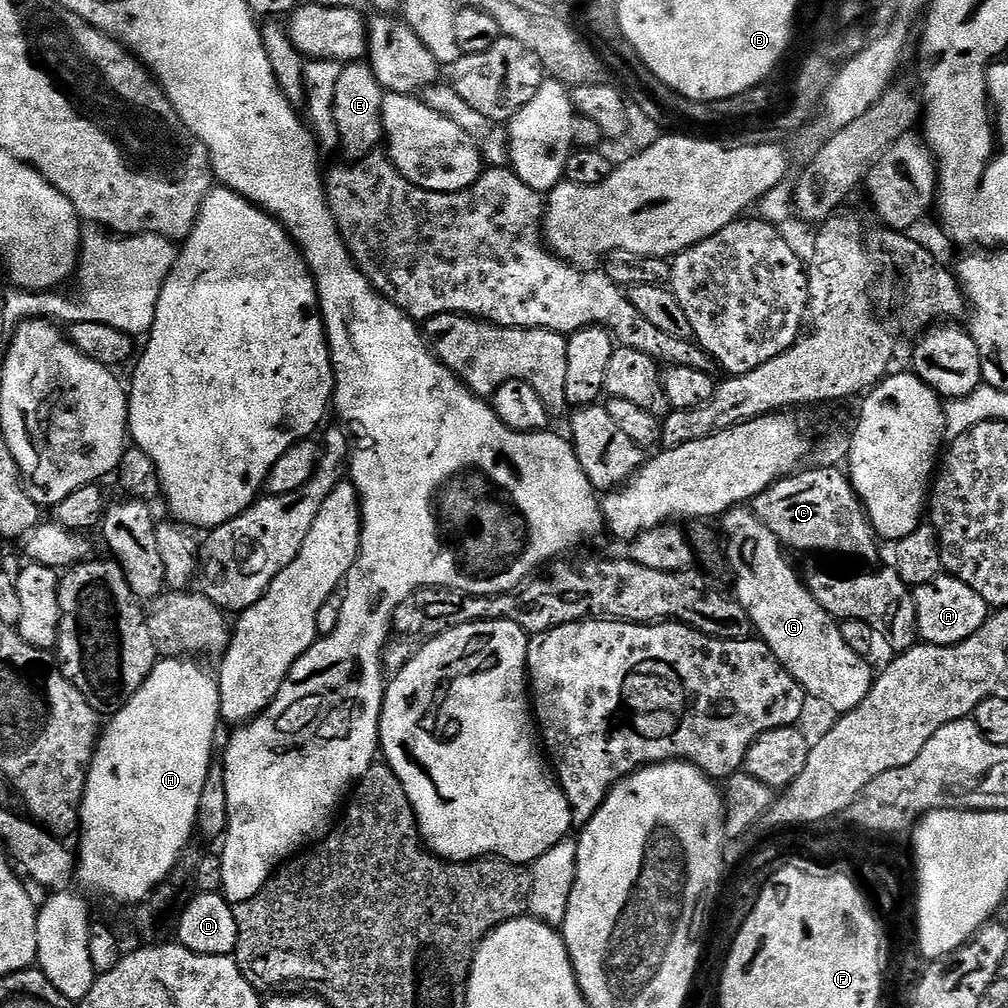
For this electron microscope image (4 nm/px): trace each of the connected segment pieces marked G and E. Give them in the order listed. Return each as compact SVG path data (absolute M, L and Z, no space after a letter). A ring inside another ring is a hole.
M737 506L732 508L730 511L724 513L722 523L724 523L724 536L722 532L722 540L723 543L724 540L728 543L728 568L732 571L732 584L736 587L736 592L734 591L734 599L742 605L742 607L746 610L746 614L752 620L755 635L764 641L766 647L772 652L772 656L795 678L796 681L799 682L800 685L804 687L805 693L807 693L811 699L813 696L814 699L821 700L826 707L833 708L833 710L836 711L836 714L843 714L845 712L849 712L850 710L854 710L859 706L859 704L861 704L861 702L864 701L866 694L872 688L874 671L872 672L871 666L868 665L869 661L865 659L865 657L854 654L854 650L850 650L850 646L846 646L846 642L842 642L842 634L840 633L839 623L837 623L833 617L829 616L828 612L825 611L822 606L818 606L816 599L809 594L802 576L800 580L799 574L796 573L790 565L788 565L788 560L784 557L786 552L782 547L779 538L776 537L763 522L761 522L751 507Z
M353 62L341 67L338 86L334 89L334 131L340 139L339 151L344 152L345 161L361 160L381 147L384 140L382 102L385 95L367 62Z

